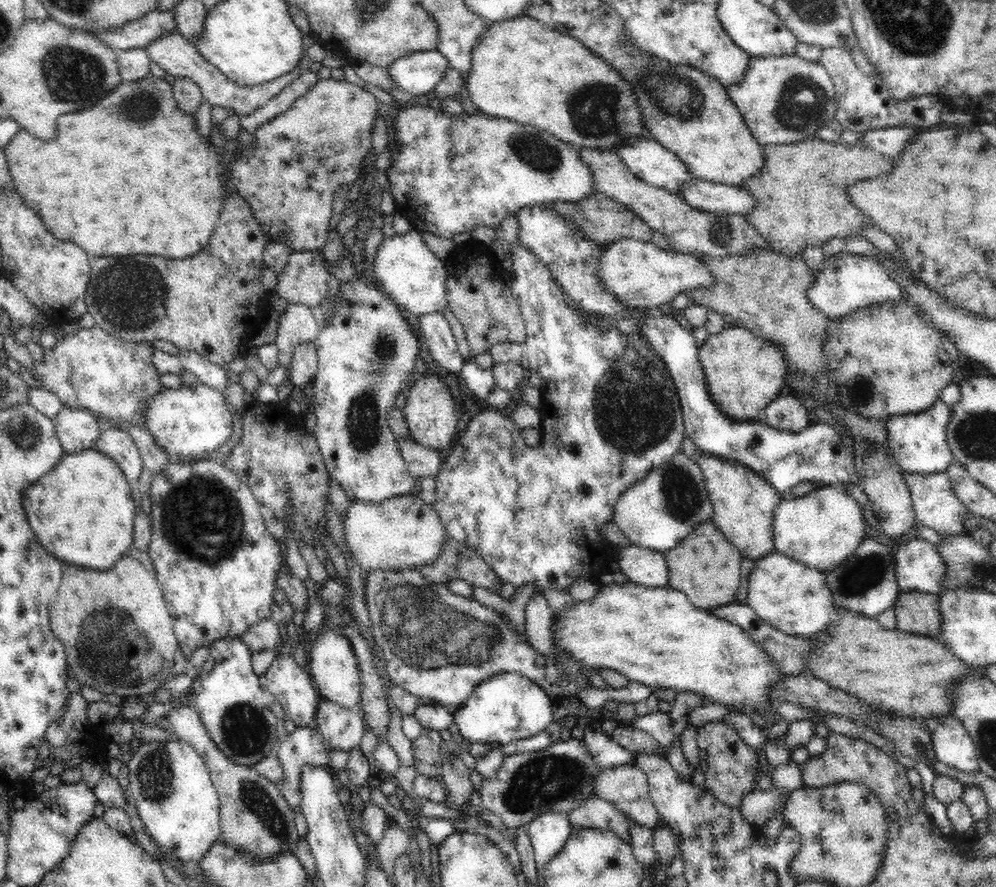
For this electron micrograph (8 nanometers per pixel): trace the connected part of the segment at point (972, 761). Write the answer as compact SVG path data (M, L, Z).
M948 714L940 718L940 724L931 734L931 743L938 761L968 774L979 771L977 744L972 740L970 734L966 732L966 729L964 729L962 720L956 716Z

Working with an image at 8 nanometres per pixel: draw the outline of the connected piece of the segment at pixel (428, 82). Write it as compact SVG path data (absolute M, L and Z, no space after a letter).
M436 49L411 52L387 68L390 78L399 90L413 95L432 95L434 87L450 67L448 59Z

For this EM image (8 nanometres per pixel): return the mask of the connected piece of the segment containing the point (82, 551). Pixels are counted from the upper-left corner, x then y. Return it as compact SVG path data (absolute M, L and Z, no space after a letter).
M90 448L80 453L64 454L56 468L48 472L38 483L25 489L22 493L22 505L38 542L50 555L76 566L104 570L112 568L133 542L132 526L136 508L132 489L133 485L124 477L124 472L114 460L95 448Z

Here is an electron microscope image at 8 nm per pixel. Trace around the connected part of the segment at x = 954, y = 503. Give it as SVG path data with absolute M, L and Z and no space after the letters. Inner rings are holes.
M946 472L938 474L906 473L903 474L903 481L909 489L918 523L944 535L959 535L966 532L964 528L970 511L955 495L956 491L954 491L952 481L950 481L950 477Z

